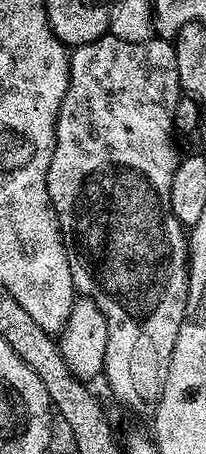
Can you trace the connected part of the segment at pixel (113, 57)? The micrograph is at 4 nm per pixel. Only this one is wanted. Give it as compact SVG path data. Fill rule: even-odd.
M105 34L99 36L94 42L89 44L82 44L73 47L70 52L70 59L68 61L68 89L66 94L62 98L62 106L58 110L58 118L56 119L56 145L52 151L52 157L50 158L50 170L48 171L48 197L52 203L52 209L56 215L56 221L60 227L60 236L64 239L64 253L68 259L68 265L70 266L70 278L72 279L73 289L77 293L80 292L81 297L87 298L91 303L98 306L98 310L102 310L102 314L106 318L106 326L108 327L108 337L106 338L106 354L104 355L104 368L102 371L102 380L108 383L108 388L112 391L112 396L120 404L125 404L132 412L144 412L147 410L155 409L156 404L160 401L160 395L164 389L164 374L166 371L166 360L162 355L160 357L160 343L171 342L175 340L180 325L184 322L184 307L188 301L188 270L190 267L190 252L186 247L186 232L185 229L178 222L178 218L174 218L174 214L170 210L170 182L172 181L172 175L174 170L180 164L182 156L181 153L176 153L176 148L171 144L172 136L174 137L174 125L172 123L172 110L175 108L177 102L182 98L180 90L180 83L178 82L178 70L176 69L176 49L173 41L168 38L153 38L146 42L122 42L122 38L114 38L111 34Z

